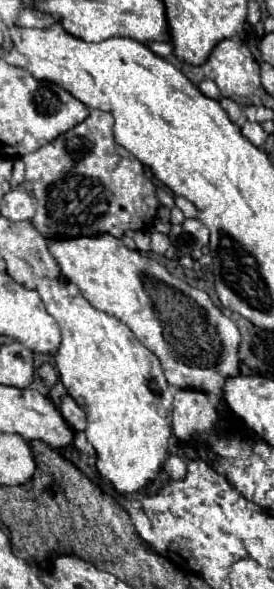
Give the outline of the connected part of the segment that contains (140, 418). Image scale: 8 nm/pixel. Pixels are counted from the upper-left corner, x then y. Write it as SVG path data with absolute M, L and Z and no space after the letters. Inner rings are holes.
M39 278L35 290L45 304L45 310L61 328L61 344L55 354L55 368L65 390L73 396L73 400L77 400L77 404L81 404L81 408L85 408L89 420L85 436L97 452L97 470L113 484L119 494L133 494L143 484L153 480L163 460L169 456L171 408L175 388L167 384L159 358L149 352L123 322L91 308L73 284L65 280Z

